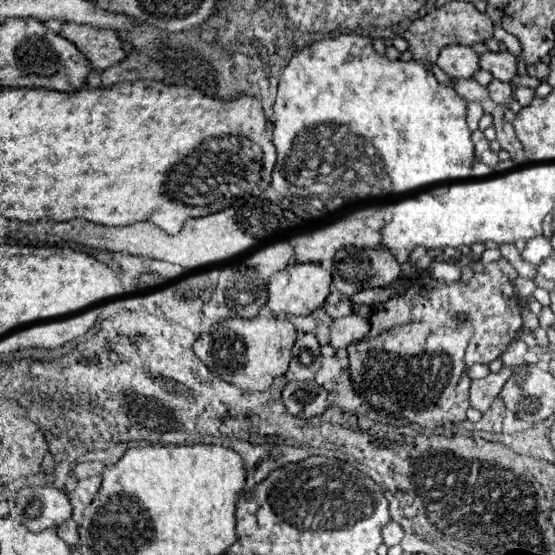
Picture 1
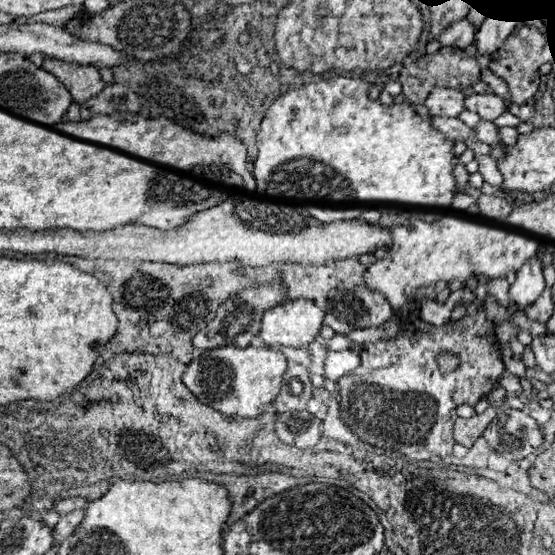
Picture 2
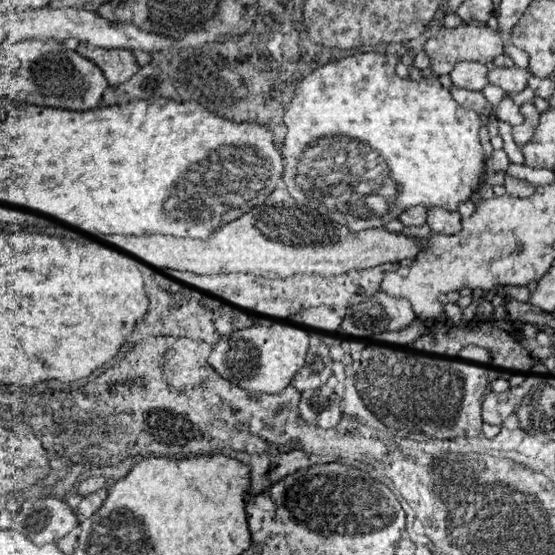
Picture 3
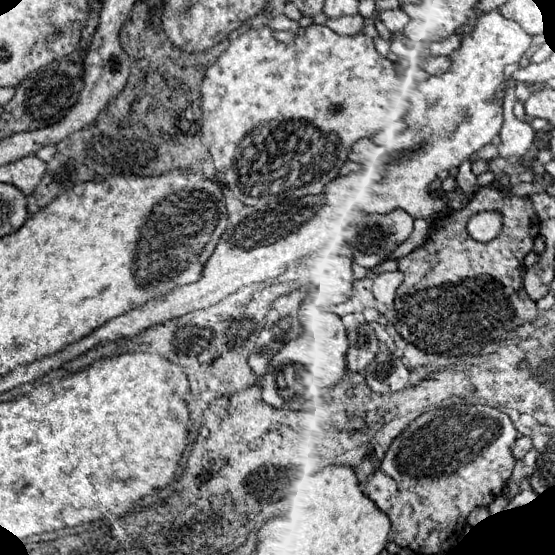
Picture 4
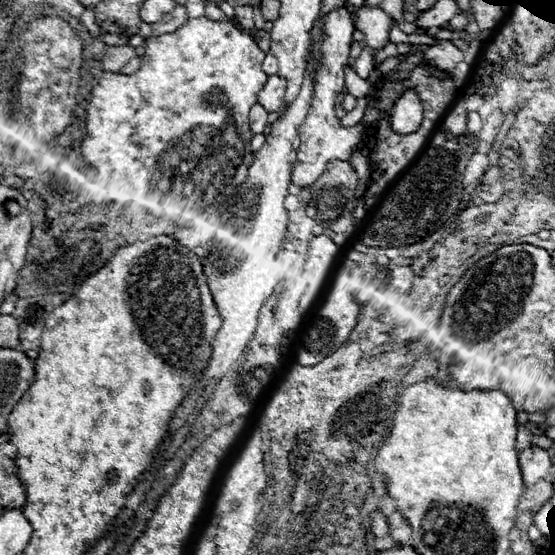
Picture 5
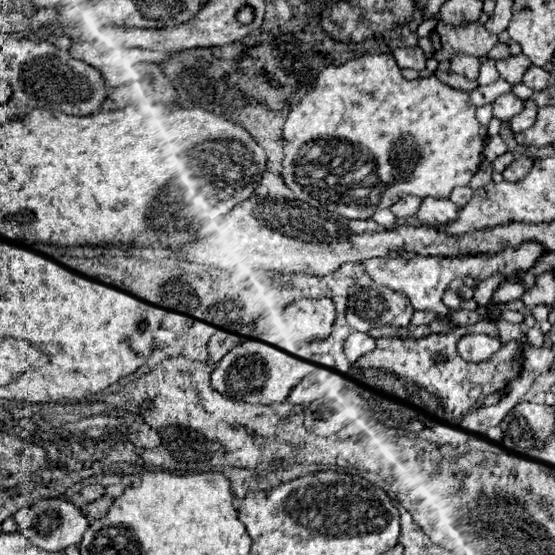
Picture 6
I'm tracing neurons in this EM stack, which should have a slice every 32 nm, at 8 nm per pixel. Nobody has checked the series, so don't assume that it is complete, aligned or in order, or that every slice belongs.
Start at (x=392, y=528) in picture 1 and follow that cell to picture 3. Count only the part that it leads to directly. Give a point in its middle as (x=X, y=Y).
(x=406, y=549)

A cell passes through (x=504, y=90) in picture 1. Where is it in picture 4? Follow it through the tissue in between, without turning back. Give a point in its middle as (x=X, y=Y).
(x=396, y=21)

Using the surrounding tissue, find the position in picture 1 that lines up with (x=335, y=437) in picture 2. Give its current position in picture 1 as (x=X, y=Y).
(x=340, y=409)

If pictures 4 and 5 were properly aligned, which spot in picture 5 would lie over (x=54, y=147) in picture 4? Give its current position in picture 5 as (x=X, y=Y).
(x=9, y=300)

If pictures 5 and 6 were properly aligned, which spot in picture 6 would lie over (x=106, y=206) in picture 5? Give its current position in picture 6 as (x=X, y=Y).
(x=278, y=97)

